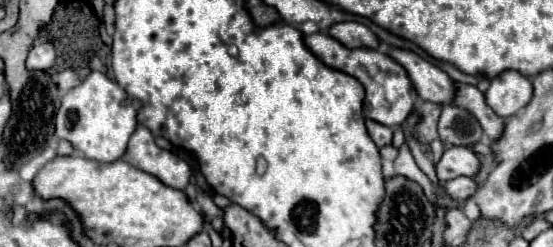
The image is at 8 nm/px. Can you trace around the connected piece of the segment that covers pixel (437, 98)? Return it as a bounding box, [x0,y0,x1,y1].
[390,49,454,103]

